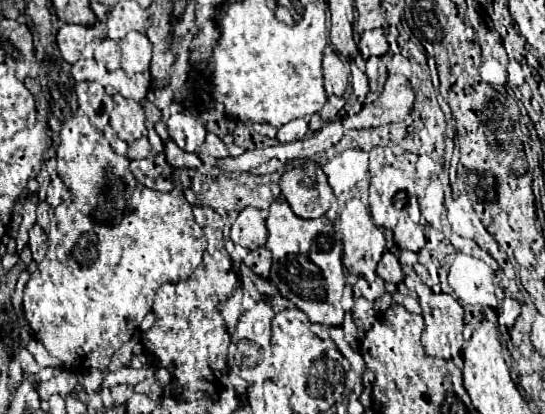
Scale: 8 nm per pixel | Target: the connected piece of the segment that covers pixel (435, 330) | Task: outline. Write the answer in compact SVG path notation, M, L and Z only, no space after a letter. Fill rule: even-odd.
M419 279L415 293L421 303L421 315L425 319L423 347L429 357L451 359L463 349L463 309L455 297L447 293L433 293Z

